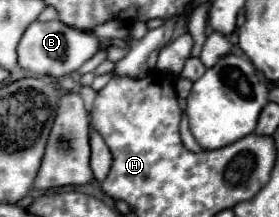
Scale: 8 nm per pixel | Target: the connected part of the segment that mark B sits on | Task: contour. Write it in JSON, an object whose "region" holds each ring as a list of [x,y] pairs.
{"region":[[[53,19],[53,21],[33,21],[27,27],[27,31],[17,47],[17,53],[19,53],[19,65],[23,69],[27,69],[35,75],[57,79],[57,77],[77,71],[99,49],[101,49],[101,39],[93,31],[75,29],[75,27],[65,25],[59,19]]]}

